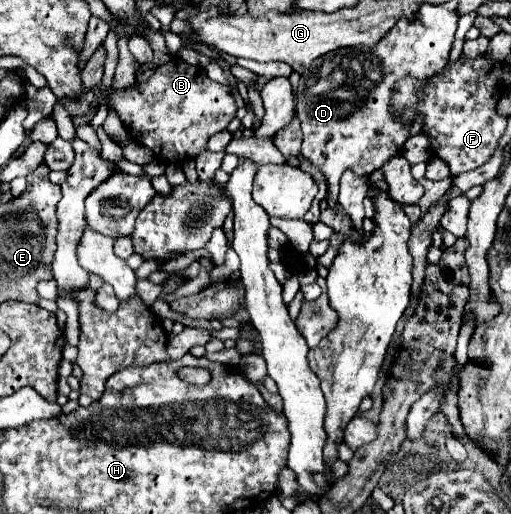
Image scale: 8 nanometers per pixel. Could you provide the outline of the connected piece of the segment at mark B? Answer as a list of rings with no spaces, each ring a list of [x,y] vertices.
[[[179,57],[157,67],[149,83],[123,91],[105,91],[109,105],[119,113],[131,139],[149,147],[163,163],[195,159],[207,149],[211,135],[227,129],[235,119],[237,105],[229,85],[215,83],[207,77],[203,67],[193,67]]]

